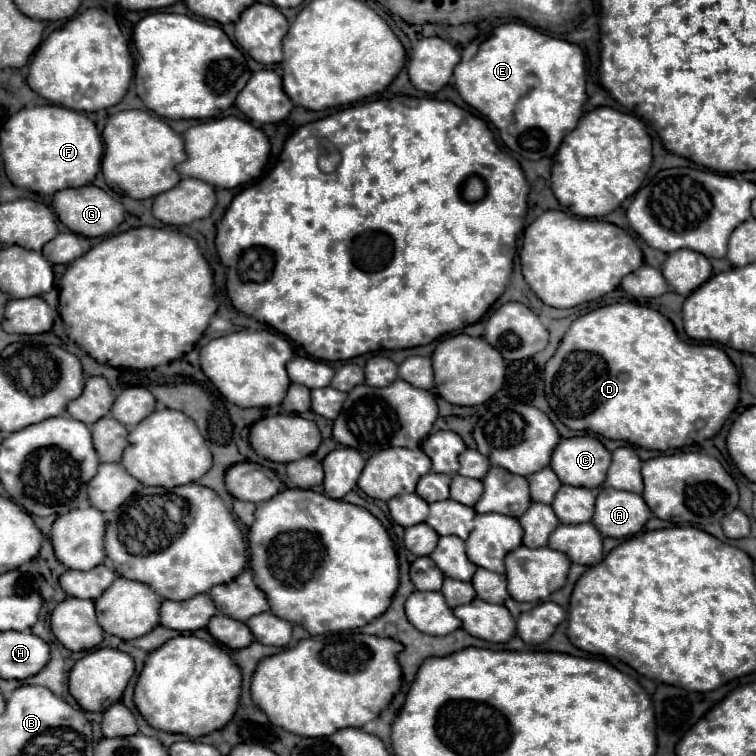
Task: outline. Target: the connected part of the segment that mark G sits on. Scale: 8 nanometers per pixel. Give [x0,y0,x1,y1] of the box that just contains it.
[53,185,125,237]

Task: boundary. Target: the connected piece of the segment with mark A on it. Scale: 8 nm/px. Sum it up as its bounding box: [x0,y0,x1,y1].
[593,487,651,537]

